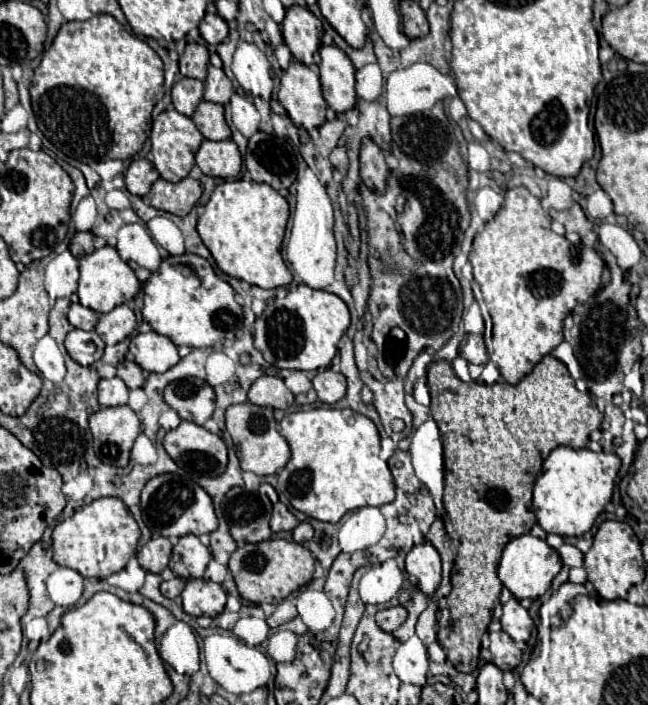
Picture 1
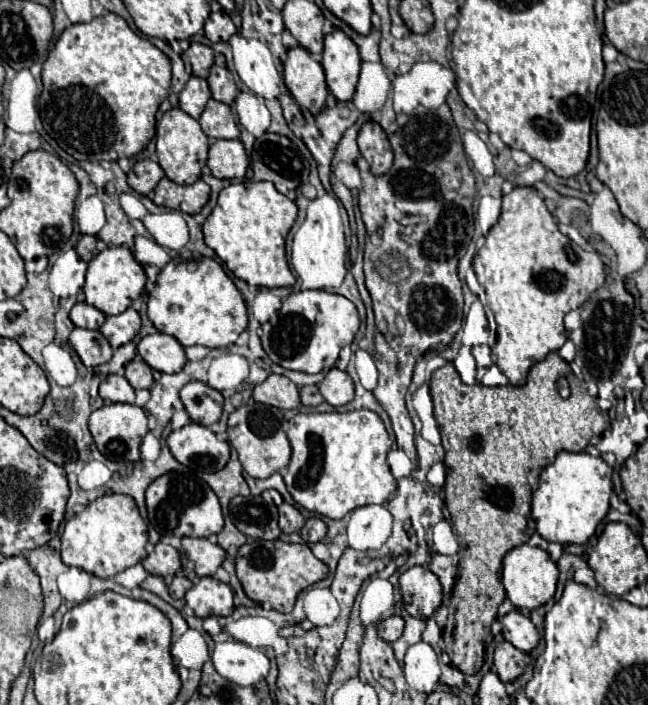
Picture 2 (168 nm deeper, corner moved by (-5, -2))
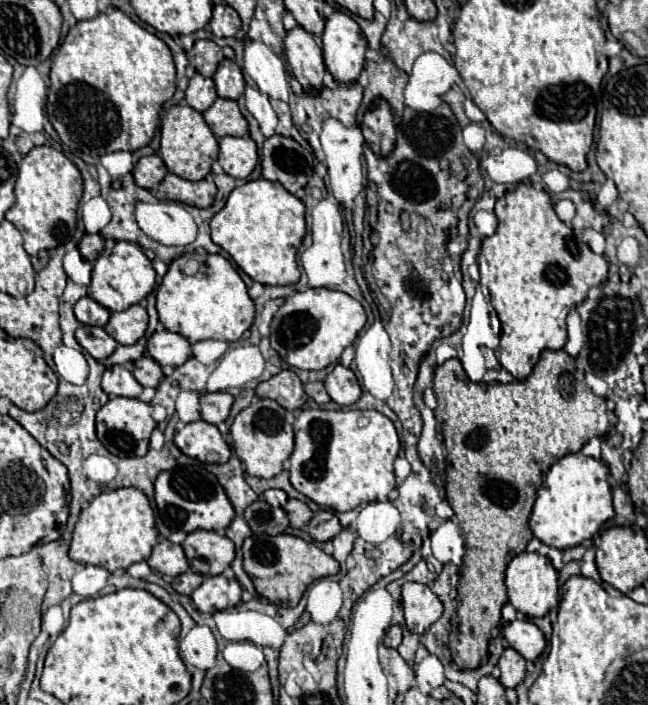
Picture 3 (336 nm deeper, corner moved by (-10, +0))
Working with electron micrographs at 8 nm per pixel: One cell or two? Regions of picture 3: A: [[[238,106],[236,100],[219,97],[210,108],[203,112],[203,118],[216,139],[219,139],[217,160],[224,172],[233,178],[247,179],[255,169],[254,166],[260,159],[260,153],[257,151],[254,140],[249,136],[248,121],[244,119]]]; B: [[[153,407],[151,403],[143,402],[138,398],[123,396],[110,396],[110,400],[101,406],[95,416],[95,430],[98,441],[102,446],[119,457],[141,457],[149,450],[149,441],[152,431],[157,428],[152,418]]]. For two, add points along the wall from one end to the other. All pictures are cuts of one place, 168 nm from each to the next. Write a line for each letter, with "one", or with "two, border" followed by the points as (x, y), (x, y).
A: two, border (248, 135), (224, 135), (218, 138)
B: one

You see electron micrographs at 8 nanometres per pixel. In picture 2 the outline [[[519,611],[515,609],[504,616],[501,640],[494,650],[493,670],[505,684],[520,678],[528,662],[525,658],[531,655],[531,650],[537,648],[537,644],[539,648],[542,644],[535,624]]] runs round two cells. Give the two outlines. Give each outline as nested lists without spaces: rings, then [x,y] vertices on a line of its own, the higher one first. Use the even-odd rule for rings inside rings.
[[[515,609],[504,616],[501,622],[501,640],[509,642],[515,648],[531,655],[531,650],[537,648],[537,644],[540,648],[542,639],[535,624],[519,611],[519,609]]]
[[[504,640],[497,642],[494,652],[493,670],[498,674],[501,682],[507,684],[520,678],[528,662],[528,655]]]

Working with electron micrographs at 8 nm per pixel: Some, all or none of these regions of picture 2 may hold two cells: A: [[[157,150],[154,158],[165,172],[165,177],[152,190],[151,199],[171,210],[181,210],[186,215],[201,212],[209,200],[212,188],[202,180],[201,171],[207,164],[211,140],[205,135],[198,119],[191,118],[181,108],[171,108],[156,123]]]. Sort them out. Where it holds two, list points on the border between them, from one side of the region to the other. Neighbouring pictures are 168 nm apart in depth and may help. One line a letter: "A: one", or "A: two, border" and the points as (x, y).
A: two, border (165, 177), (179, 184), (192, 183), (200, 179)

